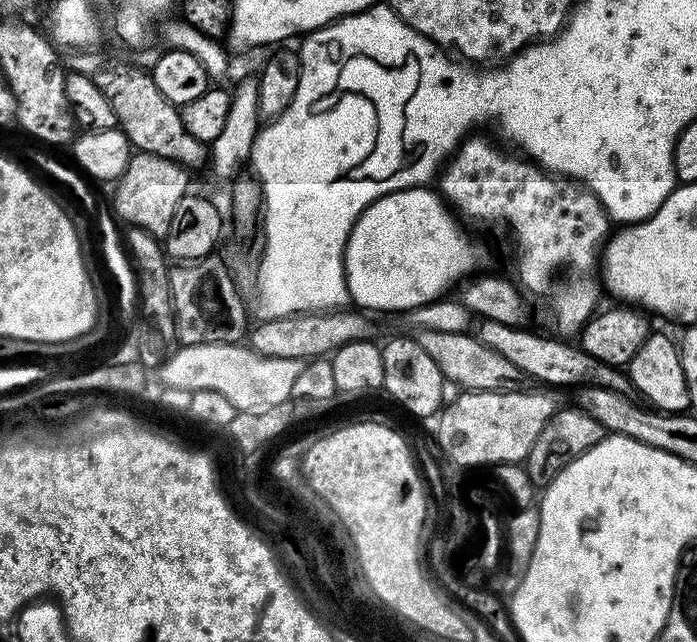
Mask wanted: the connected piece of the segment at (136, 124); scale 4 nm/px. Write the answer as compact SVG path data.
M105 63L94 75L98 90L114 110L118 128L124 132L131 147L137 152L158 154L158 158L172 160L189 170L200 168L203 164L205 167L210 160L209 145L188 132L180 117L180 108L169 102L160 93L158 86L154 86L151 71L136 64Z

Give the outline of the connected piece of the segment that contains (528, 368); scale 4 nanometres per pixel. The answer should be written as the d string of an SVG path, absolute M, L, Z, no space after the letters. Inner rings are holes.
M483 319L480 324L480 329L477 330L476 328L474 332L476 339L481 340L486 346L490 346L490 350L502 354L502 358L506 358L514 366L518 366L518 370L522 370L525 377L531 378L533 376L534 379L541 380L544 383L541 385L568 384L571 380L581 379L583 381L587 377L590 370L590 357L583 347L567 348L564 345L567 343L561 342L559 339L547 340L544 336L523 332L523 327L503 325L502 322L498 321ZM568 360L572 363L569 368Z

